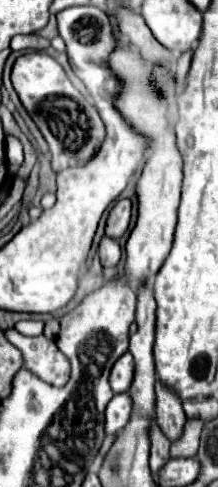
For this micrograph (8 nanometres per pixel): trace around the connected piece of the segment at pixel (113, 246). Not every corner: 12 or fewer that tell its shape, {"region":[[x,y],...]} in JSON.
{"region":[[103,236],[99,260],[103,268],[117,266],[121,260],[119,242]]}

